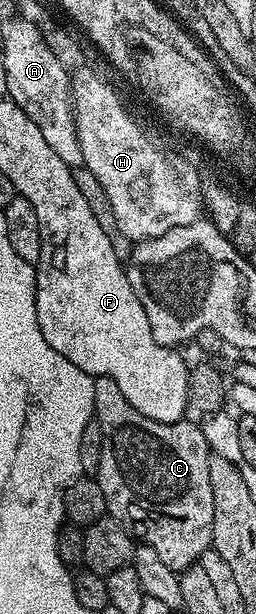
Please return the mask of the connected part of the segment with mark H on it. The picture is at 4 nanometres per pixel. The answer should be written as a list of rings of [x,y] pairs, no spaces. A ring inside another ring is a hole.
[[[82,68],[77,70],[72,77],[72,100],[74,102],[74,122],[76,123],[76,135],[80,139],[82,151],[82,165],[104,187],[108,195],[108,203],[112,203],[113,213],[118,213],[118,221],[121,221],[120,229],[126,230],[131,237],[146,237],[150,234],[162,233],[170,225],[178,225],[178,222],[190,221],[194,217],[195,202],[190,200],[186,193],[182,192],[181,186],[174,180],[173,173],[166,168],[166,162],[162,161],[158,154],[154,153],[146,141],[142,141],[134,125],[130,124],[115,101],[114,94],[106,85],[91,76],[91,73]]]

